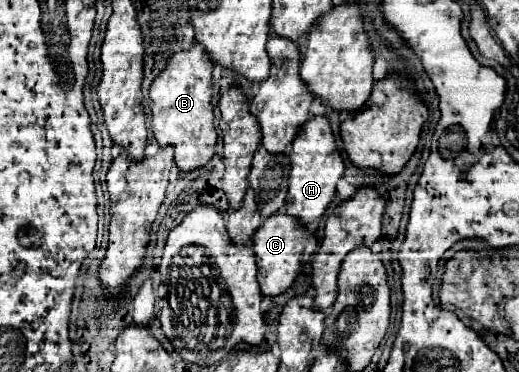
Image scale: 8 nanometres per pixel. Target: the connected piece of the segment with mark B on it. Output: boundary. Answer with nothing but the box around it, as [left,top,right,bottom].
[151,41,217,173]

